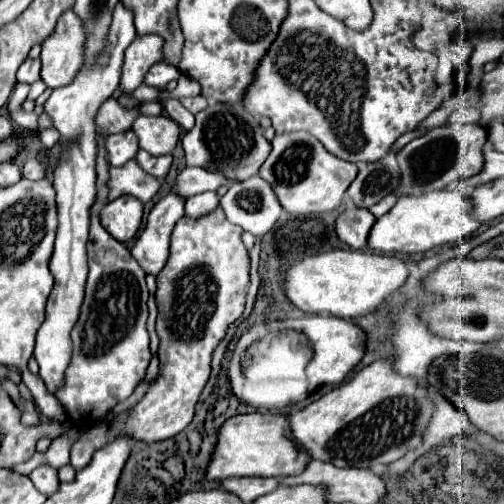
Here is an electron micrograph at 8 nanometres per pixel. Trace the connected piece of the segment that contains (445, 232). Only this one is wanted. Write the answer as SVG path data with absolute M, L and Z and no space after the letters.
M450 188L430 192L424 196L398 198L394 208L374 222L372 236L368 236L368 248L382 254L386 252L412 254L412 252L432 250L434 246L440 244L464 240L480 226L468 212L470 212L470 200Z

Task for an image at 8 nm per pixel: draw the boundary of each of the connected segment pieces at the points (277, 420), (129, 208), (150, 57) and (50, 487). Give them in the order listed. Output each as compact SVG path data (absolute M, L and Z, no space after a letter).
M238 414L224 422L218 446L208 466L208 480L224 480L230 476L292 476L300 474L310 462L308 450L300 448L290 430L290 422L282 414Z
M120 196L100 210L100 224L120 242L132 240L142 226L142 202L132 196Z
M156 34L138 36L124 52L122 76L120 76L120 90L122 94L134 92L142 86L146 72L152 64L162 62L162 44L164 40Z
M40 466L40 468L32 470L30 480L32 480L32 482L34 482L34 486L36 486L42 494L46 494L46 496L56 494L56 488L60 486L58 470L56 470L56 468L52 468L52 466Z

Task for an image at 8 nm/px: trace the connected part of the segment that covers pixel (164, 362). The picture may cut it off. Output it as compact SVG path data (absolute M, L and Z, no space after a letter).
M216 208L200 220L178 220L172 232L170 260L156 278L160 374L148 386L142 400L116 418L114 426L108 430L110 438L128 436L152 444L180 434L192 422L196 402L210 378L212 352L226 336L228 326L244 312L250 282L248 270L250 258L242 244L242 230L230 224L224 212Z

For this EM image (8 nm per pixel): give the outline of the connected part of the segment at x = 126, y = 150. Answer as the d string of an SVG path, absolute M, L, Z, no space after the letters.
M132 130L112 134L108 142L104 142L104 148L108 148L108 166L122 166L136 156L138 138Z

